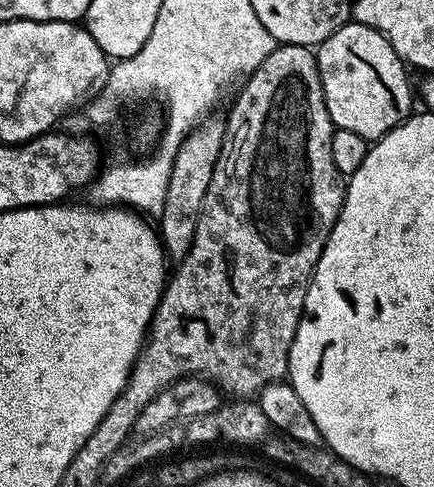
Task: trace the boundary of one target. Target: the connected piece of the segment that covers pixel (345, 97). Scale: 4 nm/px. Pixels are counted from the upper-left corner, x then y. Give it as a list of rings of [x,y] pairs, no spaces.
[[[349,20],[318,46],[315,55],[326,111],[330,111],[335,128],[354,131],[354,135],[375,143],[413,112],[414,85],[412,89],[408,82],[409,70],[378,30]]]

